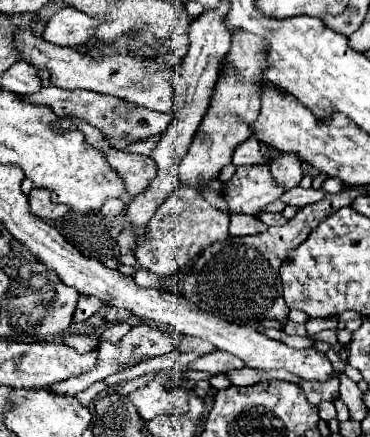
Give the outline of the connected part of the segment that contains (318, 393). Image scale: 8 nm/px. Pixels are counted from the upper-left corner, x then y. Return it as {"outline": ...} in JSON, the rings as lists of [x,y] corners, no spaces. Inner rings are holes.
{"outline":[[[332,378],[325,383],[301,380],[297,383],[304,391],[307,400],[317,406],[324,400],[332,401],[338,397],[338,378]]]}

